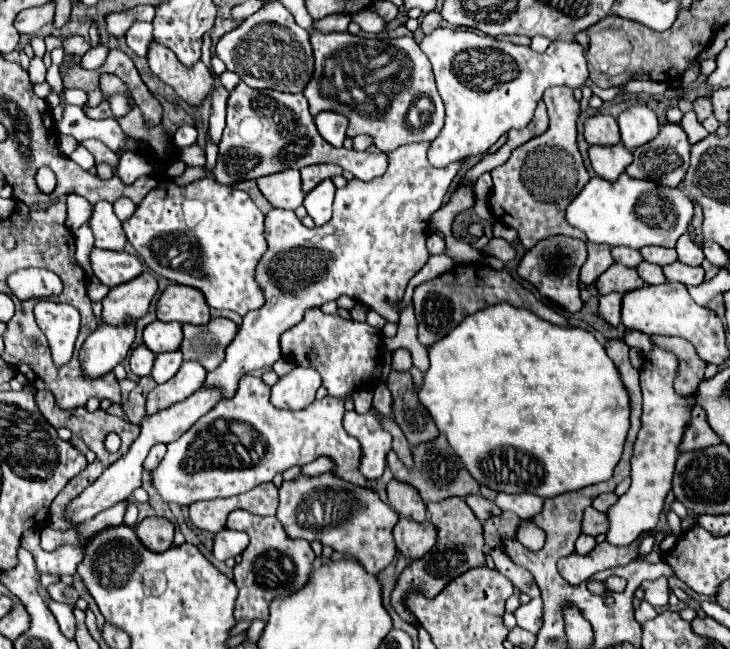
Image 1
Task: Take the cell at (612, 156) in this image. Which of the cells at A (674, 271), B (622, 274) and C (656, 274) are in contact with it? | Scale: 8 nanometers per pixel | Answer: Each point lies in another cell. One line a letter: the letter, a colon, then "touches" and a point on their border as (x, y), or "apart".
A: apart
B: apart
C: apart

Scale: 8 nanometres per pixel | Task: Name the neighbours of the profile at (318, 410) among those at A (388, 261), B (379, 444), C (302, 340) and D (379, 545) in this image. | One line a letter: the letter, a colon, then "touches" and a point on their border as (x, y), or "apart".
A: touches (238, 383)
B: touches (359, 445)
C: touches (336, 397)
D: touches (348, 481)

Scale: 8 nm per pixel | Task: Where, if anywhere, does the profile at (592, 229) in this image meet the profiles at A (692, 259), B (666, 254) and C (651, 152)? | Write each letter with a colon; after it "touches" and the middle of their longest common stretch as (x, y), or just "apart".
A: touches (679, 237)
B: touches (657, 245)
C: touches (649, 181)

